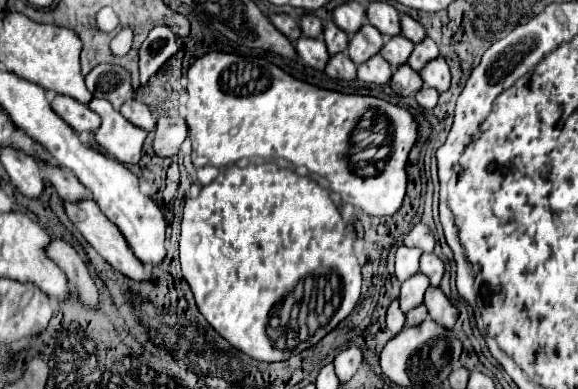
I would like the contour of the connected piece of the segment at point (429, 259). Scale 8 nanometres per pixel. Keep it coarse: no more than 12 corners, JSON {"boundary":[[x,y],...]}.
{"boundary":[[434,253],[420,257],[420,271],[438,287],[444,263]]}

